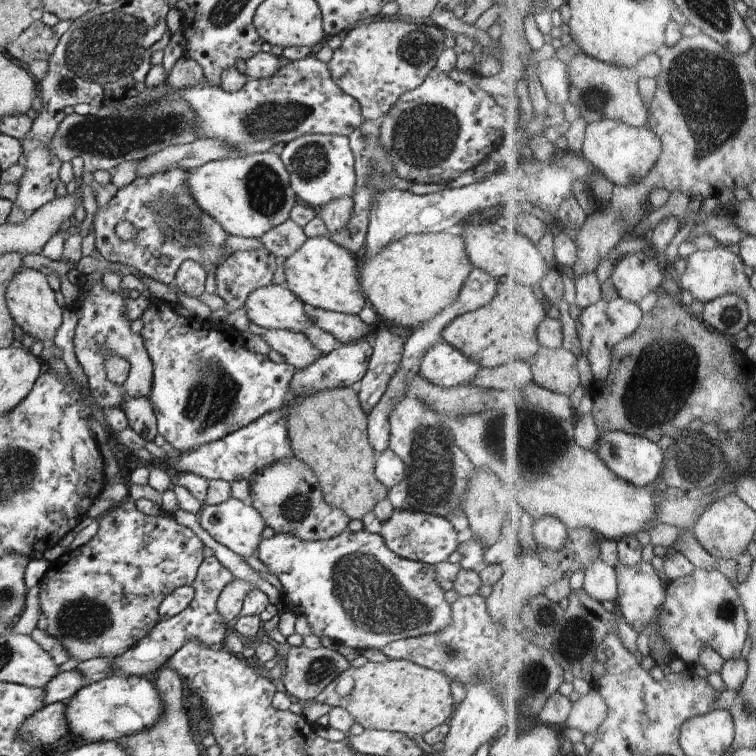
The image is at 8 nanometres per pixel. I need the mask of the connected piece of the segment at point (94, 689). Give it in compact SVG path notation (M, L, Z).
M133 675L112 677L84 686L66 703L69 732L88 742L118 741L153 728L164 715L163 701L152 678Z

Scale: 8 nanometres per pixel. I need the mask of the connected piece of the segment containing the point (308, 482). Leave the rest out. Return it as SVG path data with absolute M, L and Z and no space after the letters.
M292 457L256 472L249 480L252 507L276 533L291 533L302 541L329 540L347 529L348 516L323 500L323 493L311 469Z

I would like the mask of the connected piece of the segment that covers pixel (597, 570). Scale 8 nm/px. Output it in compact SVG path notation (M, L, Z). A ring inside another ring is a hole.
M598 560L586 572L584 589L596 599L602 602L614 601L620 596L619 568Z

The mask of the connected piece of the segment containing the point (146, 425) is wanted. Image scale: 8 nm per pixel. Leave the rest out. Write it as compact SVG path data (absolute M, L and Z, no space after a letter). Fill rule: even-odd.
M148 397L128 398L121 407L129 426L148 441L157 436L157 419Z

